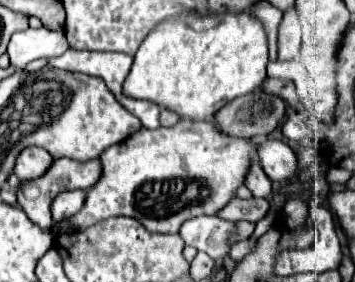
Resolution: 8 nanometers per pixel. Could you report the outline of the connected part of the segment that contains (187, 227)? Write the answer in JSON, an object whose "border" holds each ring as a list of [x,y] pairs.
{"border":[[[202,216],[184,222],[178,234],[188,246],[206,252],[214,260],[222,260],[230,252],[228,238],[232,230],[234,222],[226,222],[218,216]]]}

